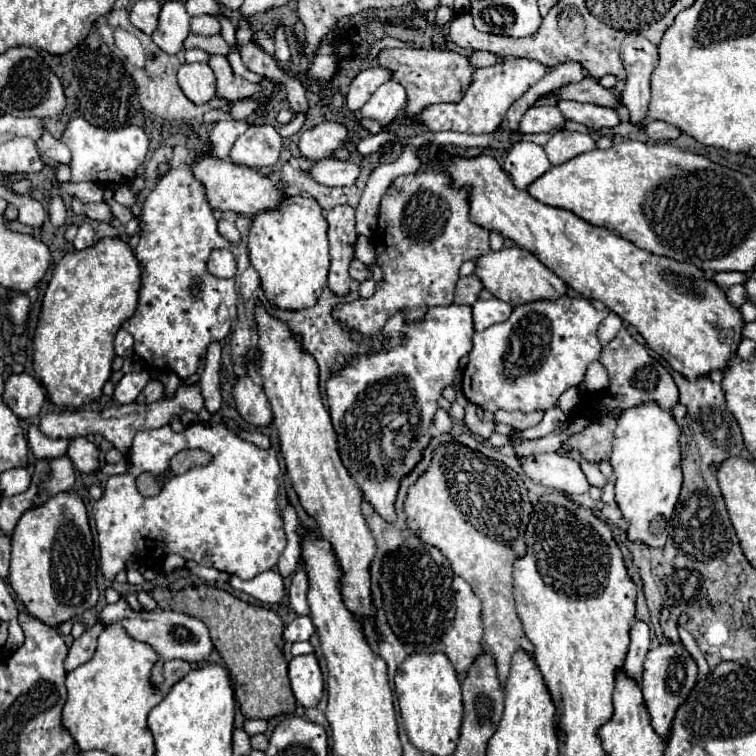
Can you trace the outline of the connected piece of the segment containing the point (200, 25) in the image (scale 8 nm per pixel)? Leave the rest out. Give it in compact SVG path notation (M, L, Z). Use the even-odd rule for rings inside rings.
M195 16L191 18L191 32L201 34L201 36L211 36L211 34L219 34L221 26L211 16Z

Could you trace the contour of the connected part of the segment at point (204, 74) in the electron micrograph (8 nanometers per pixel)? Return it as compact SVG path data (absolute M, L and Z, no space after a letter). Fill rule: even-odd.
M183 64L177 72L183 94L195 104L207 104L215 98L215 74L207 64Z

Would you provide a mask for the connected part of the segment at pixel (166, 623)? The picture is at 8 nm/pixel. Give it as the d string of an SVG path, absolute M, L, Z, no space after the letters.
M119 600L115 604L107 604L101 610L99 618L105 624L113 624L113 622L123 624L125 630L135 640L141 640L141 642L147 642L149 646L153 646L163 662L173 660L173 658L181 658L181 660L187 660L187 662L207 662L213 648L215 648L213 642L211 642L211 636L209 636L209 628L201 620L197 620L193 616L187 616L187 614L169 612L169 610L161 610L161 608L155 608L151 612L147 612L147 610L135 612L135 610L129 608L129 604L125 600Z

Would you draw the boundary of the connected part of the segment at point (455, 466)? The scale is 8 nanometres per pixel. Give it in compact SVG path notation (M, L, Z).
M445 444L433 452L433 462L429 470L417 480L415 486L409 488L409 496L405 500L405 514L409 528L425 542L441 550L441 554L451 562L453 572L461 576L473 590L473 594L481 600L481 618L485 626L485 652L495 658L497 672L501 684L505 684L511 668L511 658L515 652L523 650L529 656L535 654L533 644L527 640L523 632L523 624L517 616L517 606L513 598L513 562L525 556L525 528L529 522L529 514L533 506L527 496L527 488L521 476L507 468L503 462L489 460L479 452L469 450L459 444Z

